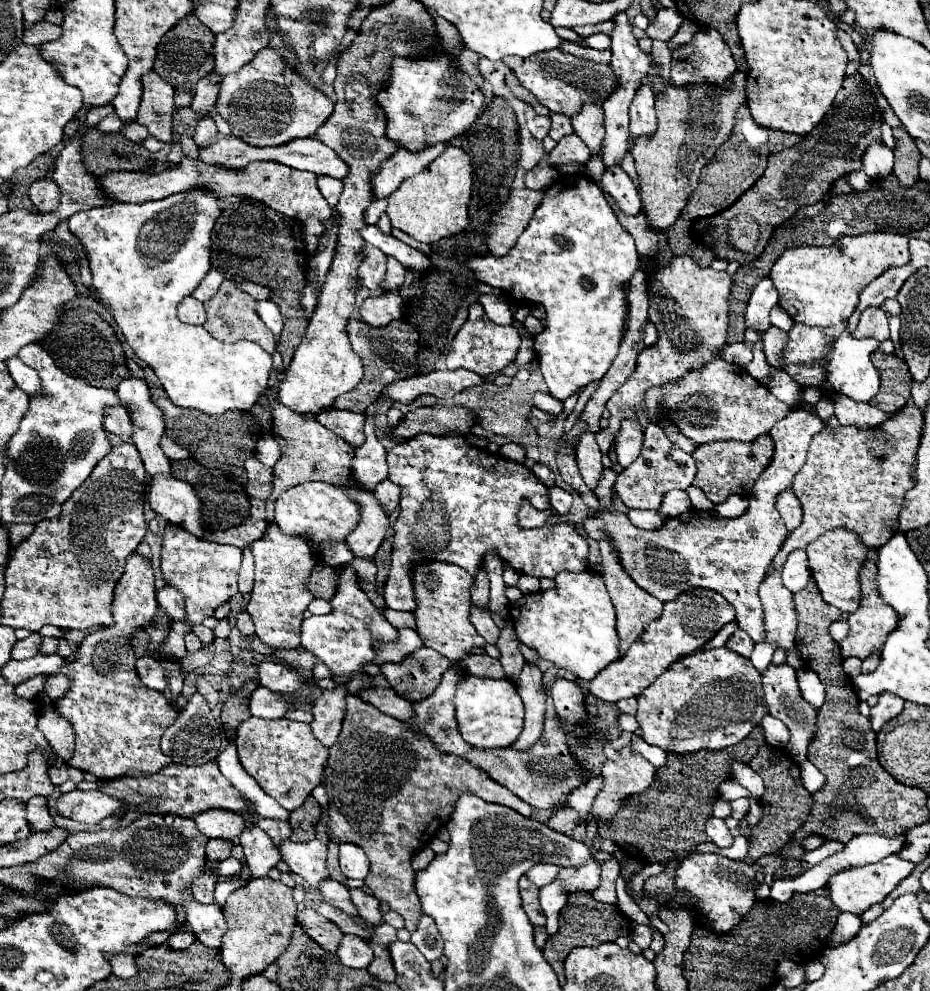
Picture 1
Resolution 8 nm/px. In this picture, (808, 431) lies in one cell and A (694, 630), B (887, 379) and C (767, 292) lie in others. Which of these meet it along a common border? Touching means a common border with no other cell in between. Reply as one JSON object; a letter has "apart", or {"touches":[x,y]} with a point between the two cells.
{"A":{"touches":[707,589]},"B":"apart","C":"apart"}

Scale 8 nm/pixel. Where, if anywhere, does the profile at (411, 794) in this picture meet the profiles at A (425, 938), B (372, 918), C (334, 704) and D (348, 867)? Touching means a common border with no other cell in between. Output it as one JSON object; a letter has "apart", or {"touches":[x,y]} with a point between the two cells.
{"A":{"touches":[417,924]},"B":{"touches":[372,894]},"C":{"touches":[342,720]},"D":{"touches":[363,851]}}

